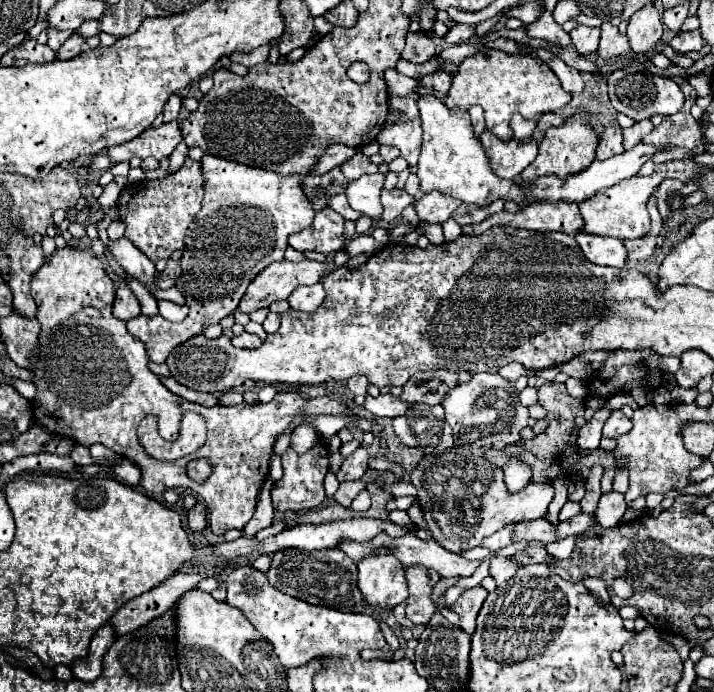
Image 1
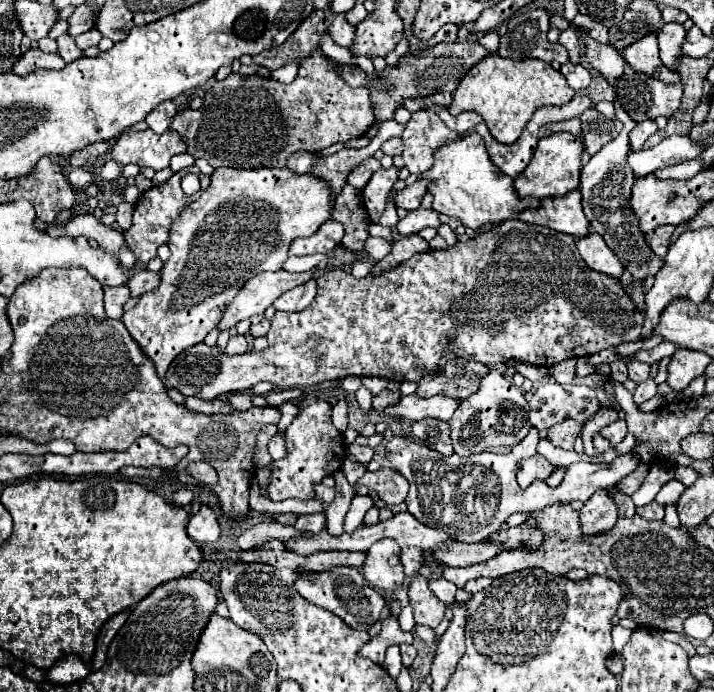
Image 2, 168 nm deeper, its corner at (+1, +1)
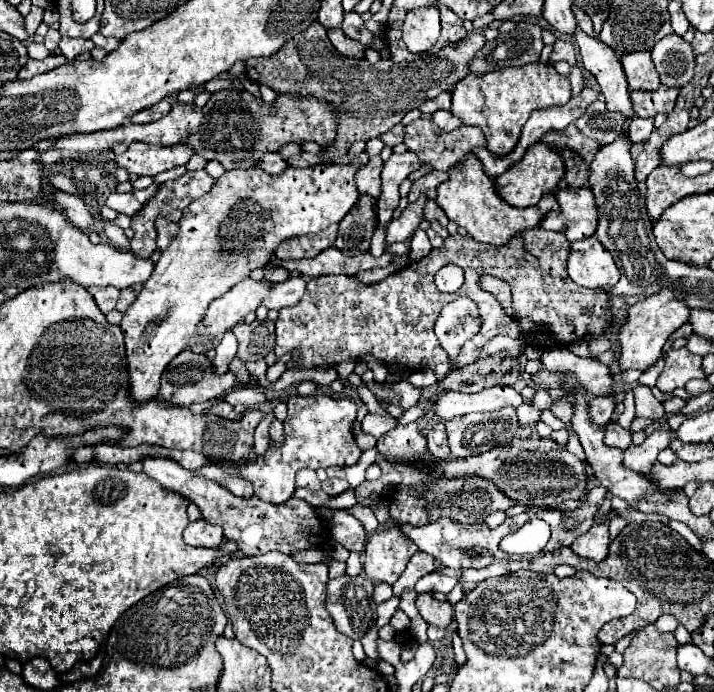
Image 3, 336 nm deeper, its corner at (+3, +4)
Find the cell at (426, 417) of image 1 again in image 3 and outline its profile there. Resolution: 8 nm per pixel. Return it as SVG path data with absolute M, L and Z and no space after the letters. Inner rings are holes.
M437 422L429 432L427 432L427 442L429 442L429 450L433 456L437 456L439 460L449 460L451 452L447 446L447 434L445 434L445 424Z

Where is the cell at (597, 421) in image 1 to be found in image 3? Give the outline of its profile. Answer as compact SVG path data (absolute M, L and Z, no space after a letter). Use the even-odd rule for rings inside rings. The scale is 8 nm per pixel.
M639 384L635 390L635 406L637 406L637 416L641 418L657 420L665 414L663 410L663 404L653 396L651 388L645 386L645 384Z

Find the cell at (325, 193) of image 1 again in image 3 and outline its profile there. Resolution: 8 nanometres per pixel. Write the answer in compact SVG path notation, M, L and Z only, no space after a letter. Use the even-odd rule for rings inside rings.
M361 194L351 212L347 212L347 216L339 222L335 246L349 256L363 254L365 250L369 250L375 228L375 198L369 194Z

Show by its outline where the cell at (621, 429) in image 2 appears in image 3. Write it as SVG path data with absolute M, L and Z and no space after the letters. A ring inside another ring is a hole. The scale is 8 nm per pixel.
M609 422L605 426L605 444L625 450L631 444L631 434L625 428L621 428L617 422Z

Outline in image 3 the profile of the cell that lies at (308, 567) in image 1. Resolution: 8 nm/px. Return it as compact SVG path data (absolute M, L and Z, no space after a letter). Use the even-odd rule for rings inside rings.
M343 574L327 582L325 608L337 630L353 640L361 640L377 620L373 582L365 576Z

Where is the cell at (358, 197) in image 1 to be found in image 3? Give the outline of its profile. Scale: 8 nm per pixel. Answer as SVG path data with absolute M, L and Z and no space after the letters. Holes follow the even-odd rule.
M405 152L401 156L393 154L381 172L381 194L377 198L377 219L382 225L391 222L393 210L399 204L399 184L419 168L419 160L415 154Z

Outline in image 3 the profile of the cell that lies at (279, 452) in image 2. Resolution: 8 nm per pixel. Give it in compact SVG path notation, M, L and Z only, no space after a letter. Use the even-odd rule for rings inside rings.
M274 419L269 429L270 438L274 442L275 447L280 448L284 441L283 424L279 420Z

